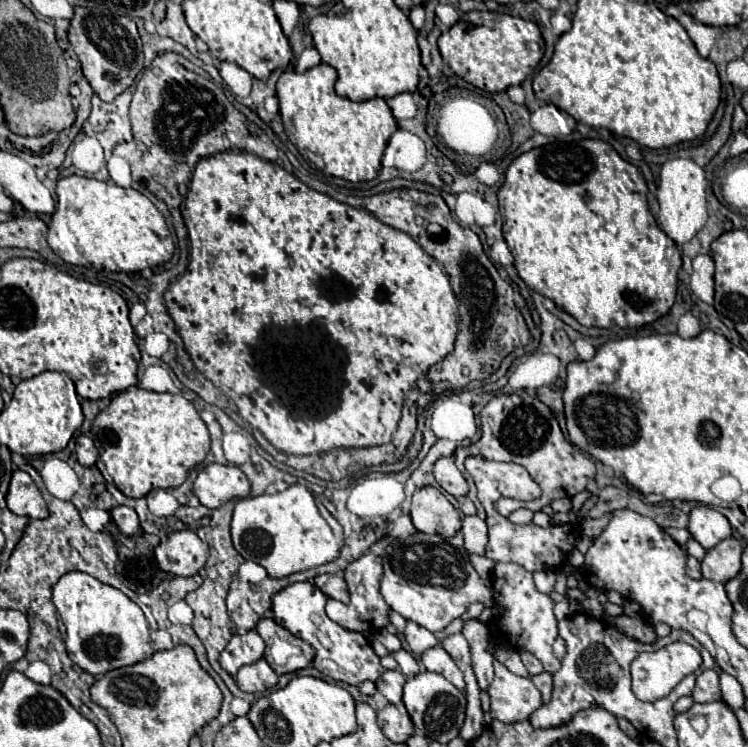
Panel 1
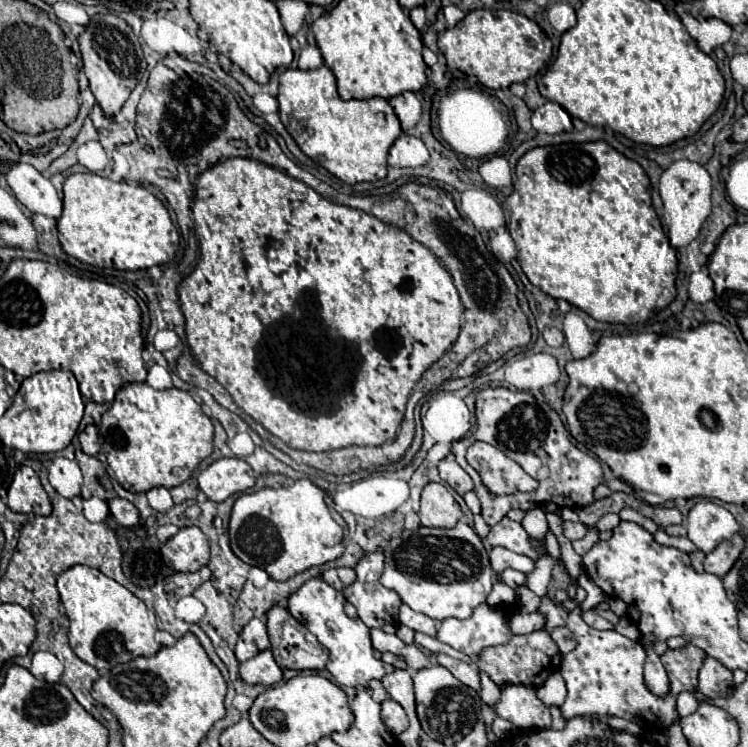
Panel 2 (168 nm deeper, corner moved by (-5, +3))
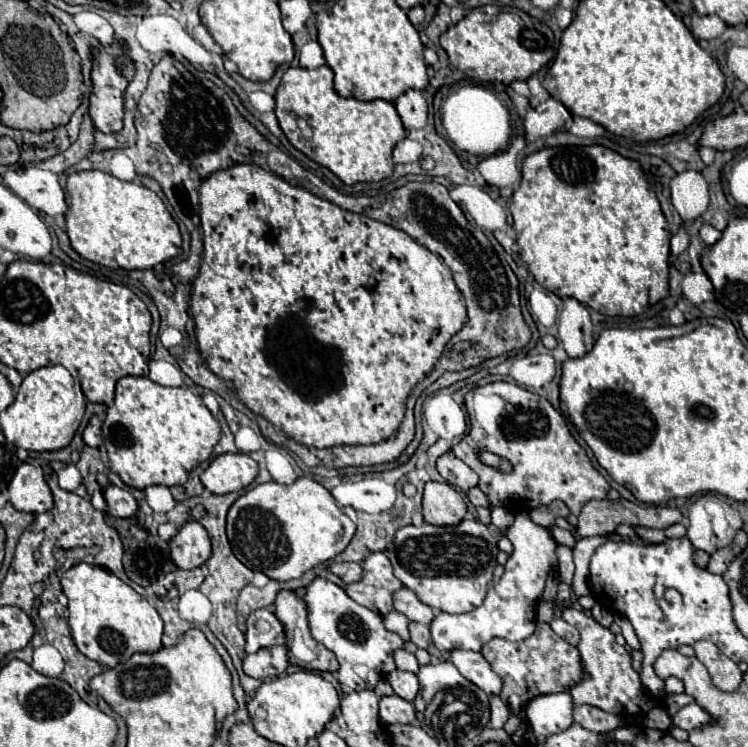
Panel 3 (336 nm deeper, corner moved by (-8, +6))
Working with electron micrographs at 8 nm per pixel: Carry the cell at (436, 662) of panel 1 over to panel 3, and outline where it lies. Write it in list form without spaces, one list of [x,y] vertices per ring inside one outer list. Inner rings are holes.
[[[452,650],[450,662],[458,668],[458,672],[482,688],[486,694],[500,694],[502,690],[502,680],[498,674],[492,672],[490,664],[484,660],[480,652],[468,652],[468,650]]]

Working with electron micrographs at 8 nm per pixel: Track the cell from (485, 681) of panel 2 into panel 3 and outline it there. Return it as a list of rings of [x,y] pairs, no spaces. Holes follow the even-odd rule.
[[[490,696],[490,712],[492,712],[492,716],[490,716],[492,728],[502,728],[504,722],[508,720],[508,716],[512,714],[500,696]]]

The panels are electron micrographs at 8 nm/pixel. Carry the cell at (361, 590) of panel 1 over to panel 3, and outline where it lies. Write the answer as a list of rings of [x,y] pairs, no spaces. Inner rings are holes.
[[[372,552],[364,562],[364,576],[356,584],[348,584],[346,592],[360,606],[386,616],[394,610],[392,594],[400,590],[402,582],[392,574],[392,564],[384,552]]]

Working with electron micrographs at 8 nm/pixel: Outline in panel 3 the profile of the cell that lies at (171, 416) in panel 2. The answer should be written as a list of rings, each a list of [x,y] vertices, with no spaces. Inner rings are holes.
[[[124,376],[116,382],[116,402],[108,410],[102,426],[104,446],[108,450],[109,469],[122,478],[130,488],[144,490],[154,484],[176,486],[188,480],[194,466],[208,460],[216,442],[220,440],[220,424],[214,420],[210,410],[204,406],[202,398],[192,390],[160,386],[144,376]]]

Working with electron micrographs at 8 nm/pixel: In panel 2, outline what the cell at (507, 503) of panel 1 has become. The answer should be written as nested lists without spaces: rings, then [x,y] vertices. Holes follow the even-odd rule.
[[[493,387],[477,393],[475,417],[477,417],[477,431],[471,437],[453,443],[451,451],[457,457],[457,463],[474,481],[473,491],[481,501],[481,515],[487,521],[487,525],[497,525],[510,509],[528,511],[533,509],[530,505],[537,508],[547,501],[553,501],[559,507],[579,509],[593,501],[593,489],[603,483],[601,465],[595,457],[579,451],[571,443],[569,431],[565,429],[557,411],[551,405],[547,405],[545,401],[537,401],[531,393],[525,393],[525,391]],[[473,441],[485,441],[497,447],[507,457],[513,457],[513,461],[517,461],[527,475],[537,479],[539,487],[531,493],[513,493],[513,495],[487,493],[479,474],[465,461],[465,451]]]

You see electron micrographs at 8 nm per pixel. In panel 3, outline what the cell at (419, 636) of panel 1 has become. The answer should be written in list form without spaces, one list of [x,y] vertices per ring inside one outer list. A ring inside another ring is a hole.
[[[402,588],[394,594],[394,608],[396,612],[404,614],[408,620],[412,622],[420,622],[420,624],[430,624],[432,618],[436,616],[434,610],[426,604],[422,604],[414,592],[410,592],[408,588]]]

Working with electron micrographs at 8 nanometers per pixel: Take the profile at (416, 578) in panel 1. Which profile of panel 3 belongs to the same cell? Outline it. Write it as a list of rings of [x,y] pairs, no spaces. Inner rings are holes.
[[[462,520],[456,526],[404,526],[394,536],[394,576],[426,606],[464,614],[478,608],[488,592],[498,556],[498,536],[478,520]]]

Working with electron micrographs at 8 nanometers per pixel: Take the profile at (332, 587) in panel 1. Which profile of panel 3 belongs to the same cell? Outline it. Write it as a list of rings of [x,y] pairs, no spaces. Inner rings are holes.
[[[332,562],[328,570],[336,574],[344,584],[352,584],[362,578],[362,566],[356,562]]]

